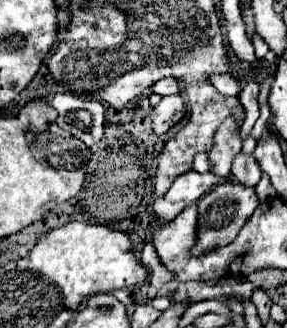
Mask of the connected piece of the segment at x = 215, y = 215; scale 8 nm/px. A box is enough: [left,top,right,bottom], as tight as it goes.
[193,182,259,254]

